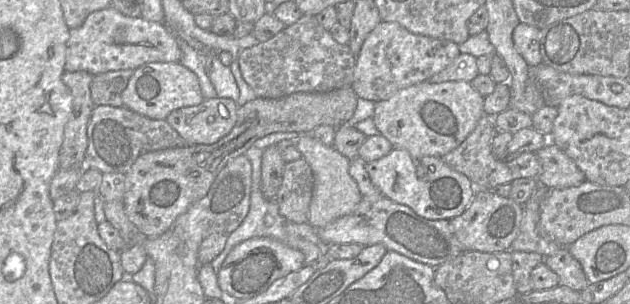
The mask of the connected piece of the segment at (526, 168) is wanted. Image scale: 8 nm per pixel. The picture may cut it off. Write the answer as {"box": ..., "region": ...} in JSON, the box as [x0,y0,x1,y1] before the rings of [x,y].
{"box":[442,115,541,191],"region":[[[484,115],[475,129],[454,150],[442,157],[442,160],[453,170],[464,174],[477,191],[488,191],[489,188],[502,183],[510,183],[517,178],[537,178],[541,164],[535,152],[525,152],[511,160],[496,159],[491,151],[491,141],[496,134],[494,119]]]}

